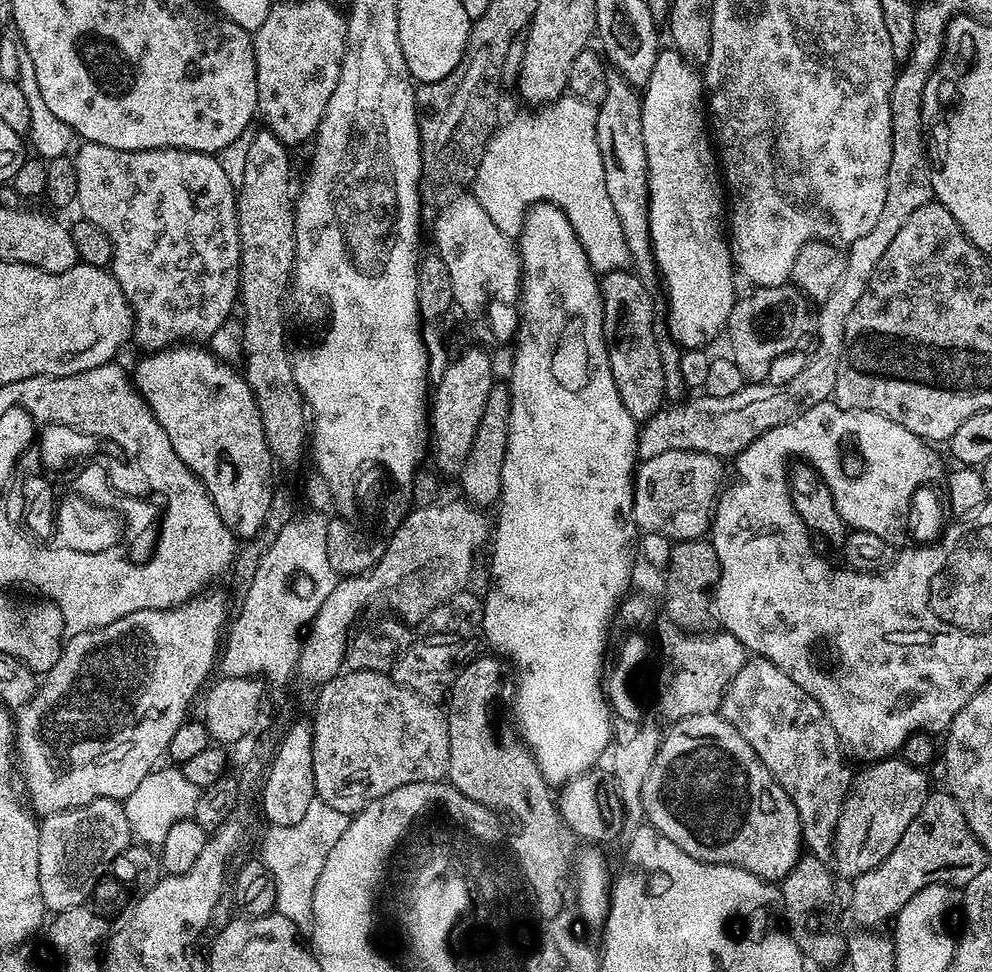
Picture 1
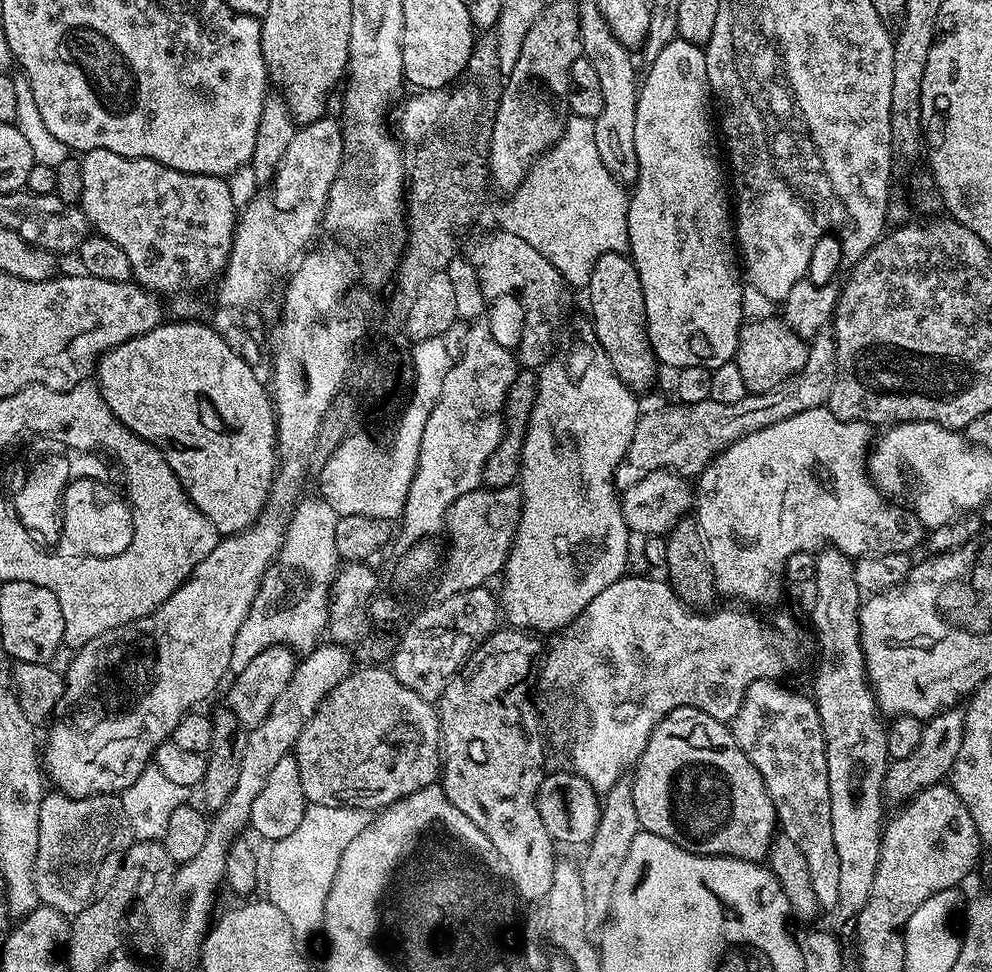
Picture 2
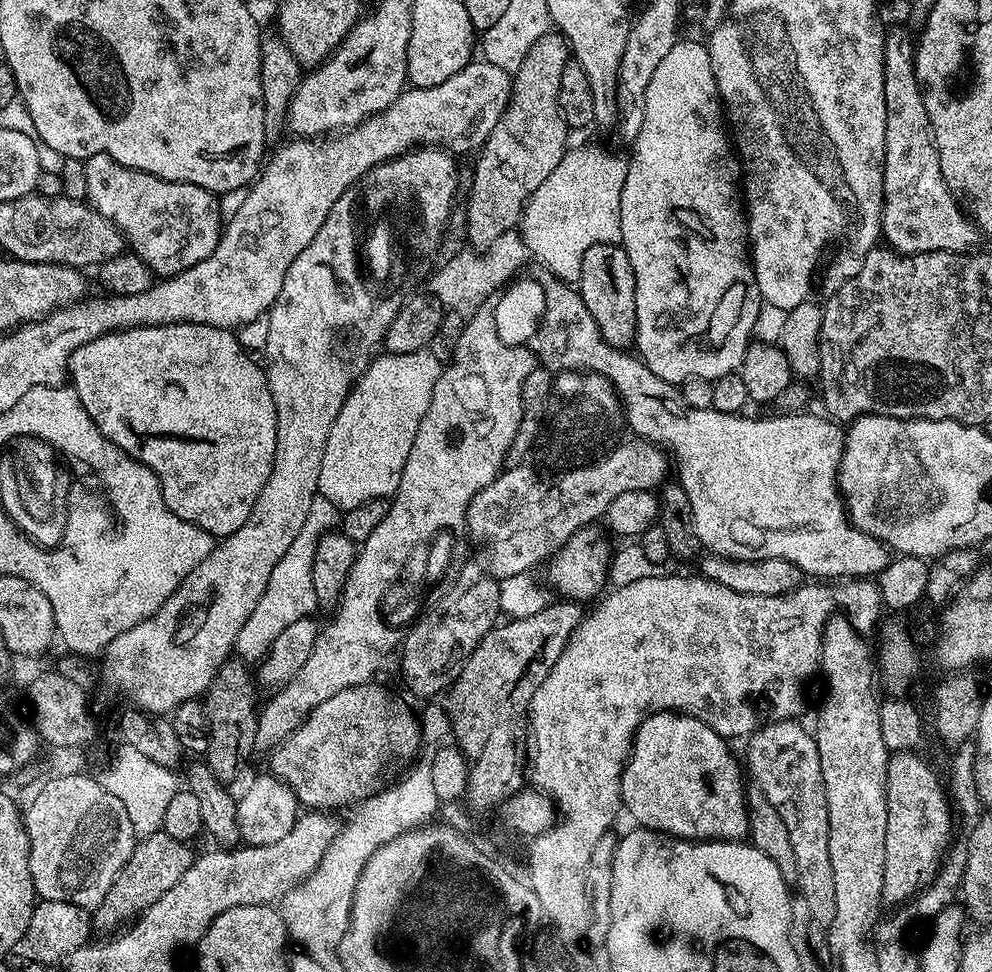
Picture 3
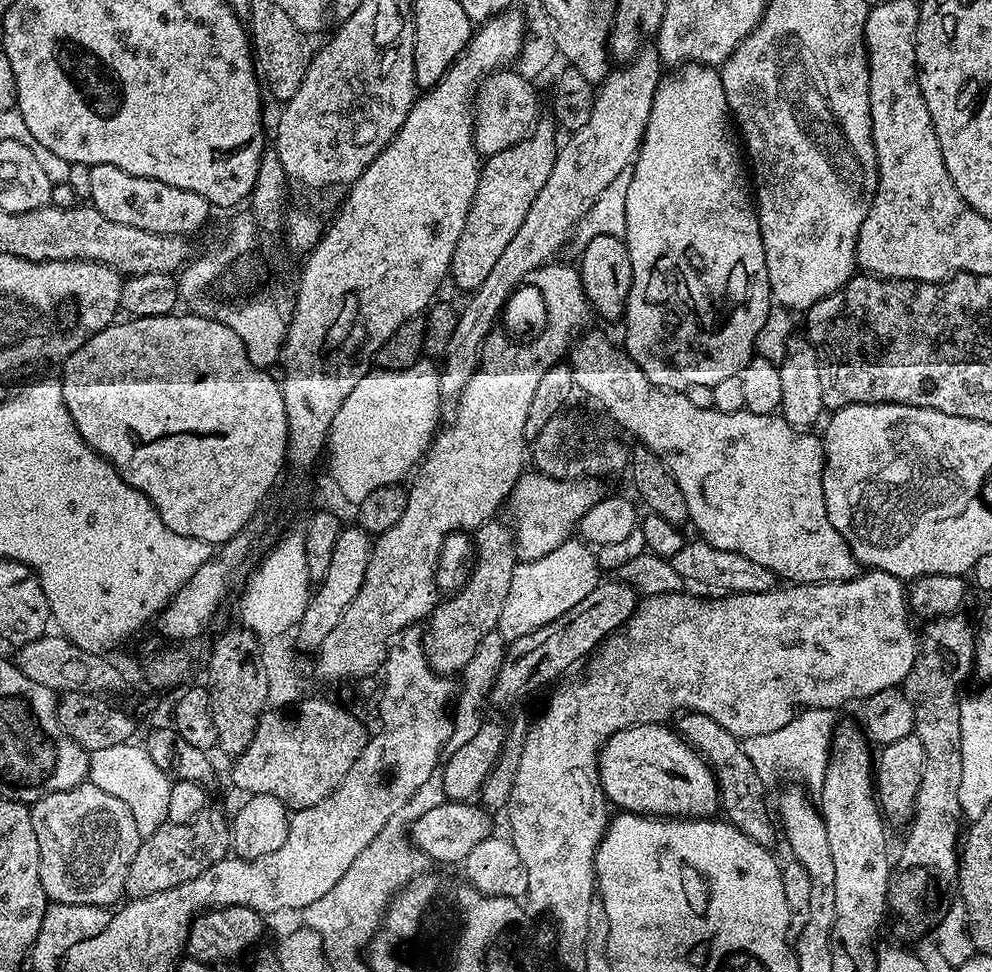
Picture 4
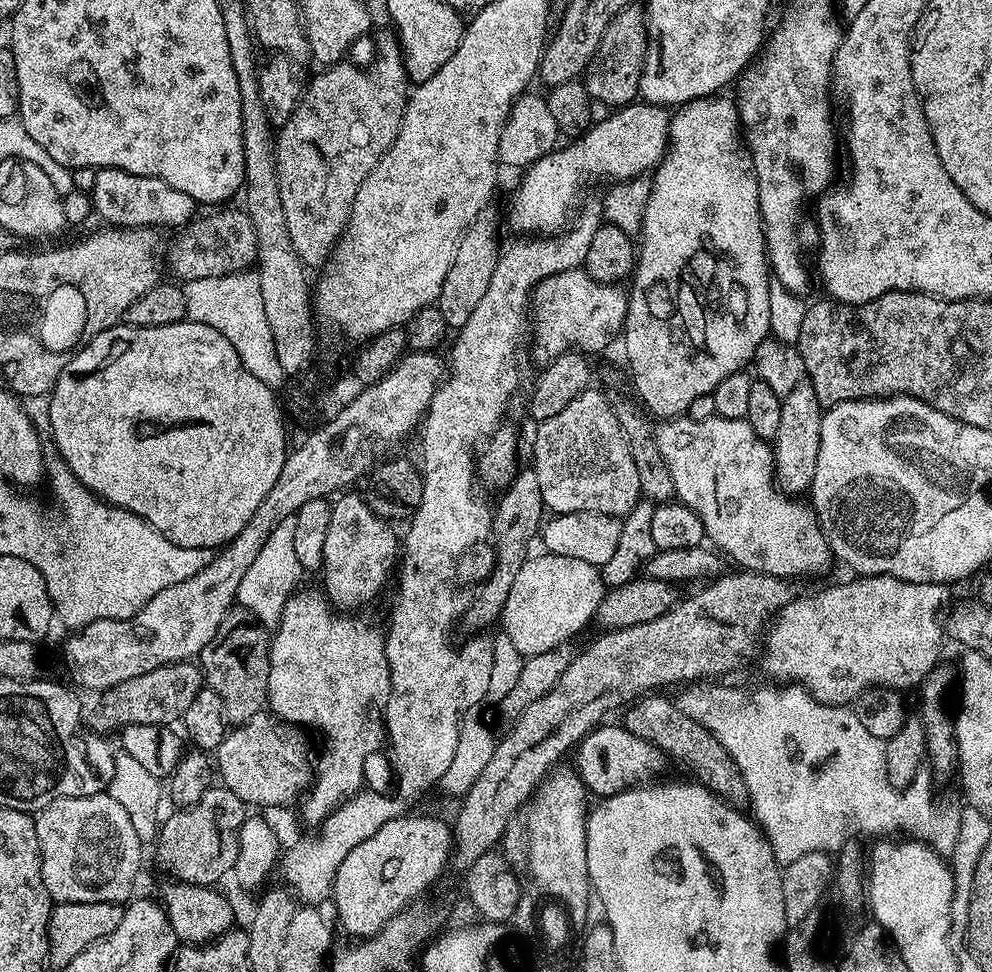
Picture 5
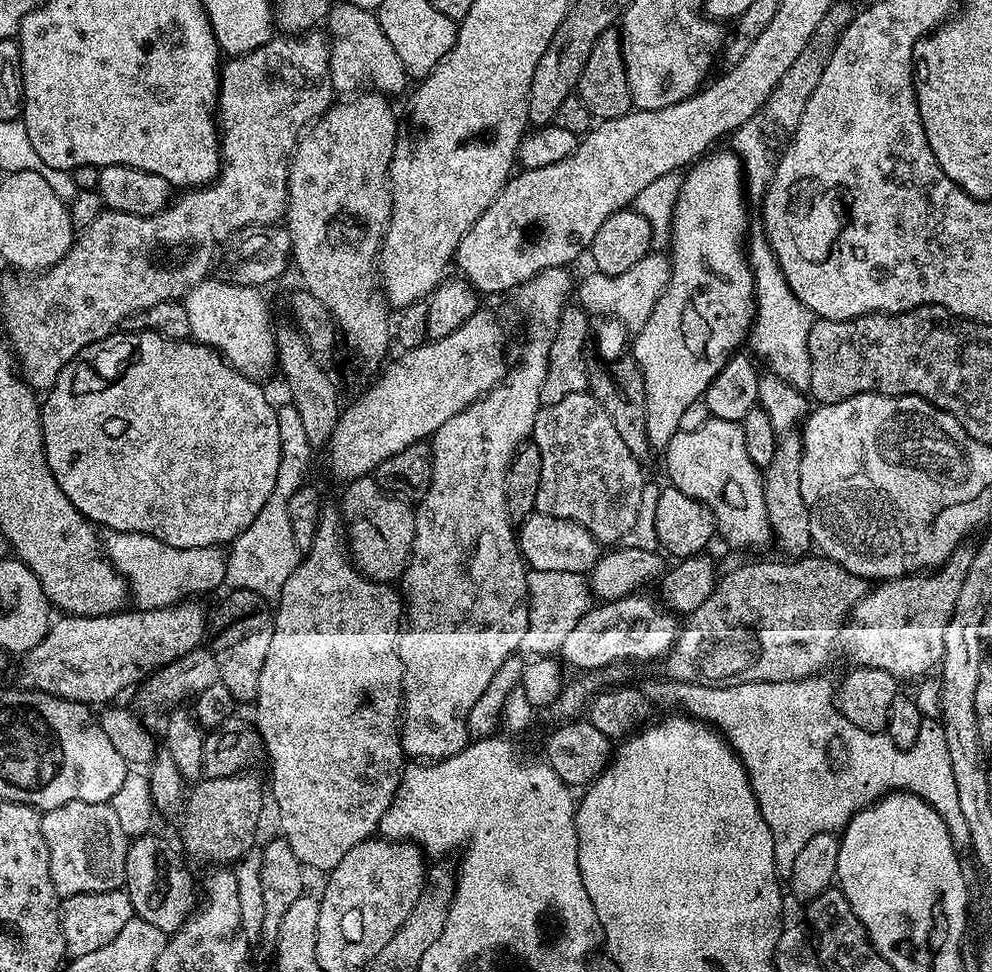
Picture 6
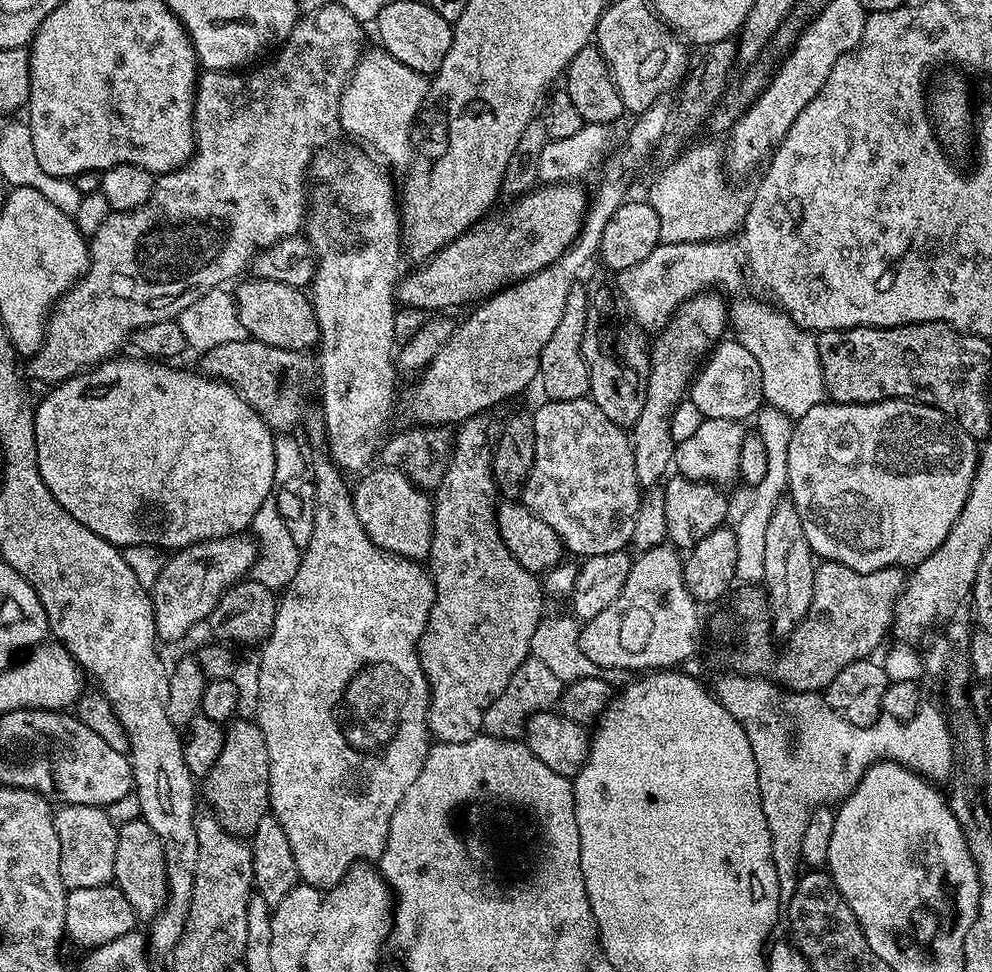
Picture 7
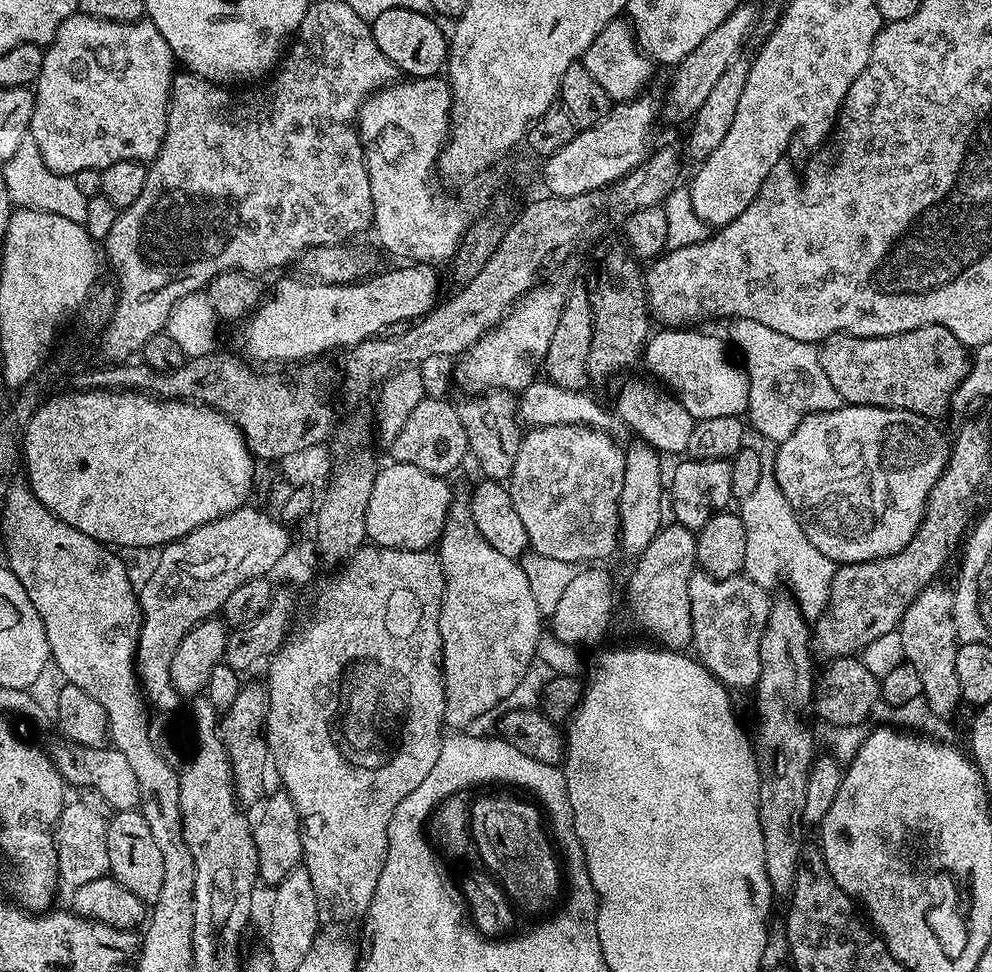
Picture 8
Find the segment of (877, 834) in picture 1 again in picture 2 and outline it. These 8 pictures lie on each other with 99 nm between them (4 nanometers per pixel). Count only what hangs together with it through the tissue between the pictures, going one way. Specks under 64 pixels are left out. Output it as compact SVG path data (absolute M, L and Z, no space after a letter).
M955 707L932 716L925 723L918 749L907 758L889 763L884 775L884 793L887 801L903 803L906 799L912 799L922 789L941 783L951 773L959 747L962 746L962 738L965 736L964 713L963 709Z

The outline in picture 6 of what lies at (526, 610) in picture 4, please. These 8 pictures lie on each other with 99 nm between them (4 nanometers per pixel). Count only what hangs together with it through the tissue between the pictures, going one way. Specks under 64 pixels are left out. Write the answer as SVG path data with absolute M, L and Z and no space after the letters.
M538 571L528 575L528 622L521 649L534 656L557 653L575 623L585 616L592 606L589 579L580 572Z

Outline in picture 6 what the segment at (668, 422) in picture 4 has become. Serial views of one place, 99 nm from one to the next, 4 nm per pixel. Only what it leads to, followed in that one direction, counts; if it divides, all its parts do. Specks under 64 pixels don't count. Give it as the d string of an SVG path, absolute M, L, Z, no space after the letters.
M709 418L698 430L676 432L662 456L671 487L707 504L716 519L719 539L736 548L756 548L773 539L764 505L764 478L746 454L746 441L737 421Z

